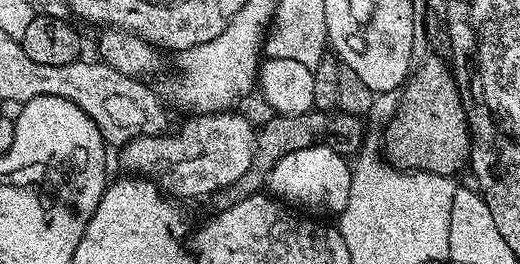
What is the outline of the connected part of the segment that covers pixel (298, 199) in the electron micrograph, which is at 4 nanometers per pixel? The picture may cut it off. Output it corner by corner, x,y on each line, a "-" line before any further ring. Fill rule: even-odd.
304,147
304,151
292,151
292,155
284,155
284,159
275,163
268,178
268,189
277,200
295,210
309,211
314,215
339,215
347,206
352,184
351,168
351,162
334,149

